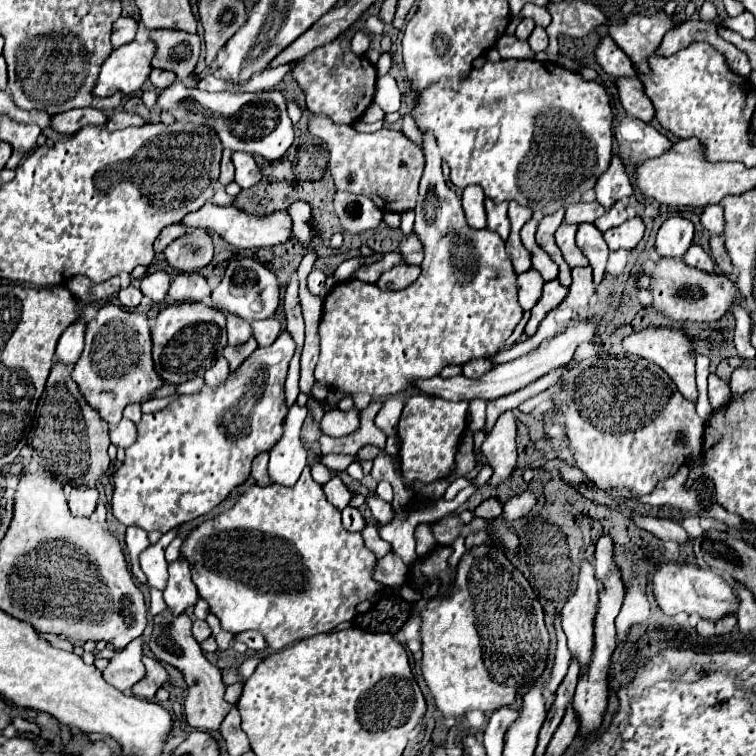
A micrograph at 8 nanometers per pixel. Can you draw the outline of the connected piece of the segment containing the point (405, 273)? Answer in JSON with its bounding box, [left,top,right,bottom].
[378,263,420,289]

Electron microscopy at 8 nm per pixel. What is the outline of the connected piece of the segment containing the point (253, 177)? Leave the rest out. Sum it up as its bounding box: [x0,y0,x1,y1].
[232,153,260,189]

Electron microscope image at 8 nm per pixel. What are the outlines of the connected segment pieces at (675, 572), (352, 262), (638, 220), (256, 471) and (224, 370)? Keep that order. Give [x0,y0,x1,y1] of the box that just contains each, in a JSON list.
[[652,563,738,621],[334,253,384,281],[604,217,646,251],[250,453,272,485],[204,357,228,387]]

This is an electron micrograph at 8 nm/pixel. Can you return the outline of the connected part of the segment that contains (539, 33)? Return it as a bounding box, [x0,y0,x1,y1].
[528,27,548,53]

